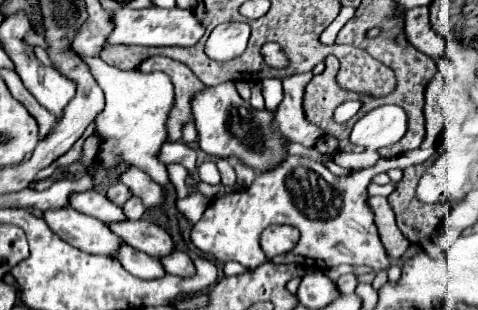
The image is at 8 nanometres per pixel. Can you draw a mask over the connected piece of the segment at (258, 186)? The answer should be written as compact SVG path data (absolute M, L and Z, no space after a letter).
M416 148L390 160L382 158L375 166L356 170L346 178L332 174L320 162L310 158L288 156L284 164L260 172L250 186L214 198L200 222L192 228L190 240L200 252L212 254L220 262L236 260L246 268L256 268L266 260L260 248L260 234L264 228L270 224L292 224L300 230L300 240L290 252L276 256L272 260L274 264L300 264L322 270L338 264L370 266L374 270L388 268L388 256L372 222L366 186L377 174L396 168L404 170L426 162L432 154L432 148Z

